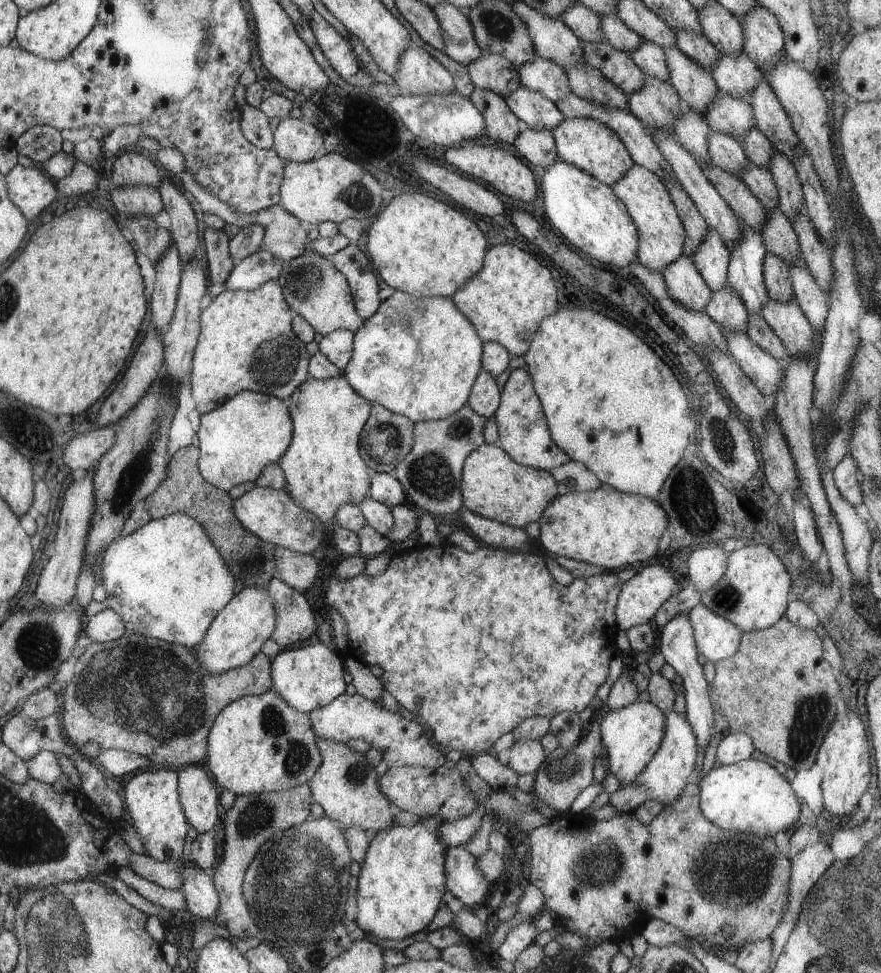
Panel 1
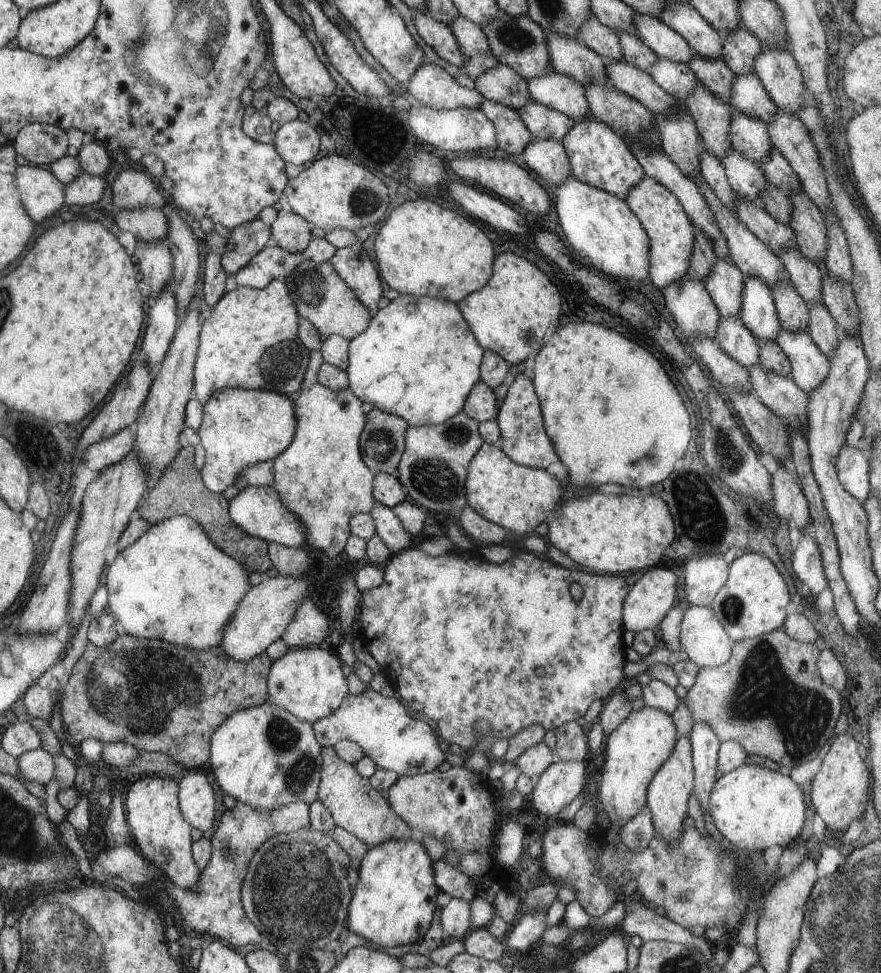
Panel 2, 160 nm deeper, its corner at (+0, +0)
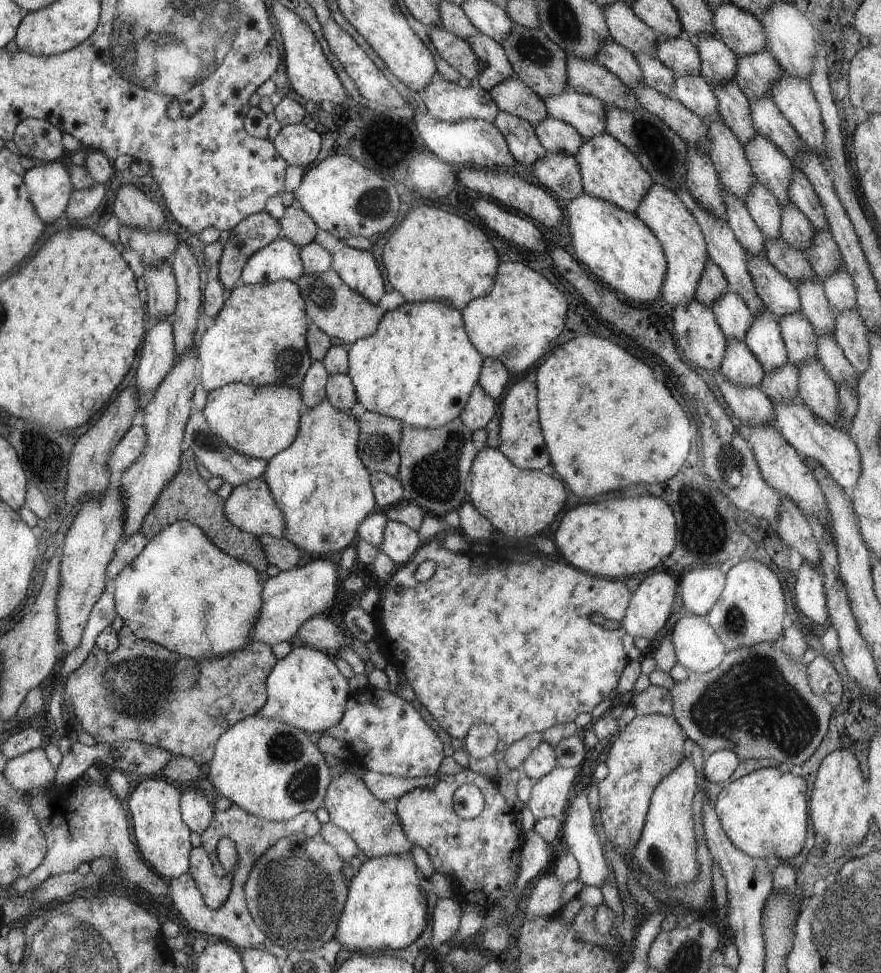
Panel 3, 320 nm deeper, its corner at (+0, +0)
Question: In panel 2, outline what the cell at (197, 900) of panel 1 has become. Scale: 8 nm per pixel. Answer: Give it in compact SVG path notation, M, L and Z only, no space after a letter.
M147 775L128 788L124 808L132 838L138 846L136 849L174 885L188 890L197 885L202 871L192 856L191 823L181 813L181 808L178 808L179 798L178 784L174 780Z

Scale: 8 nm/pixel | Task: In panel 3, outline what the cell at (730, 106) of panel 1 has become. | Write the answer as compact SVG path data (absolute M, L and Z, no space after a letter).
M758 134L743 149L757 182L767 187L781 205L790 202L788 187L795 171L792 161Z

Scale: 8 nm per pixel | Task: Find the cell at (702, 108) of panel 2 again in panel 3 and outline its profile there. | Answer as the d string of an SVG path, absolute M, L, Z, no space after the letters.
M704 121L707 124L711 143L706 146L712 164L715 166L721 186L727 193L733 194L744 202L751 187L757 184L745 155L743 144L724 124L718 121Z

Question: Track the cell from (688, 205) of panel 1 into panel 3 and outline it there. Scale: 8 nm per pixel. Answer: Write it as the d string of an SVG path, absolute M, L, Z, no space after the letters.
M709 260L700 277L695 292L695 300L702 306L712 308L713 304L728 291L728 283L724 278L724 273L717 264Z

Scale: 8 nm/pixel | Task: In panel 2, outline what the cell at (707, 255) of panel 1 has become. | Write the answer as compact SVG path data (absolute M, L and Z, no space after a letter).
M717 258L714 270L702 279L720 317L740 317L745 278L732 260Z

